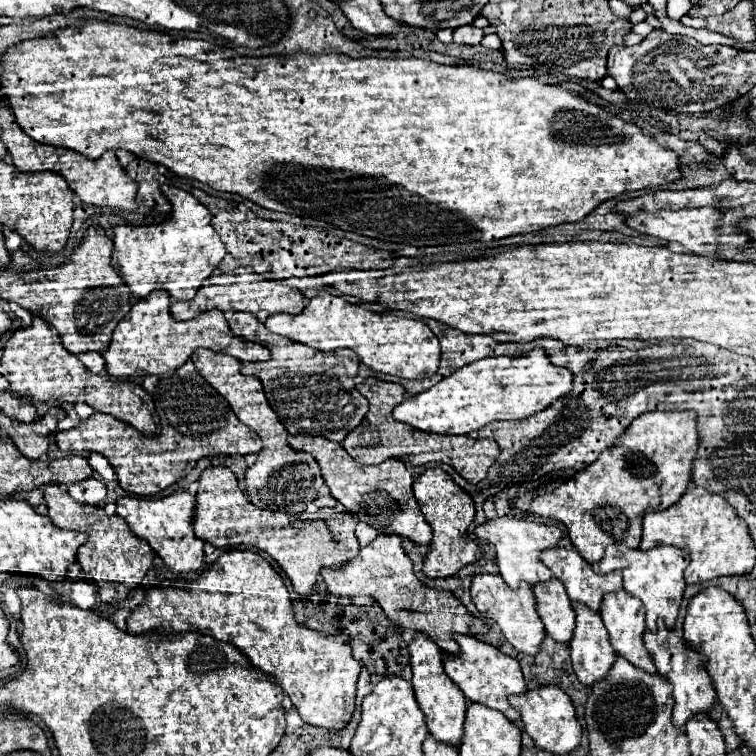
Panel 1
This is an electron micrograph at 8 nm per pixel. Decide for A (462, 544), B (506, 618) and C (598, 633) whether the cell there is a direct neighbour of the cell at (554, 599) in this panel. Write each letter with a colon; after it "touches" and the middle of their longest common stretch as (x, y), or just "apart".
A: apart
B: touches (538, 612)
C: touches (574, 622)

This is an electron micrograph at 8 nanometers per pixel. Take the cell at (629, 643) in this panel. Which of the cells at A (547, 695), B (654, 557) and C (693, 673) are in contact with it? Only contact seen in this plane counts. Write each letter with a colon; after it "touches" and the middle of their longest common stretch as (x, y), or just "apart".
A: apart
B: touches (638, 601)
C: touches (648, 651)

